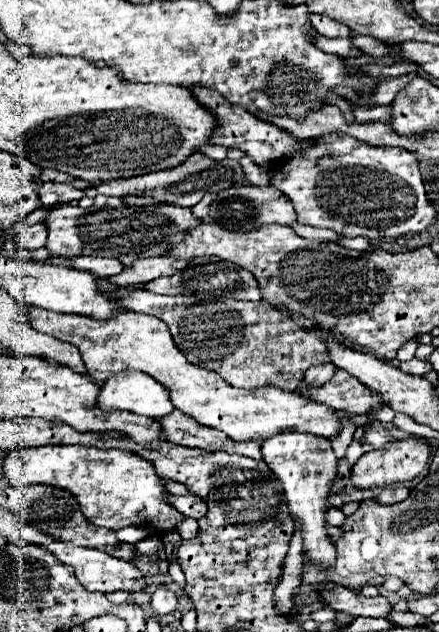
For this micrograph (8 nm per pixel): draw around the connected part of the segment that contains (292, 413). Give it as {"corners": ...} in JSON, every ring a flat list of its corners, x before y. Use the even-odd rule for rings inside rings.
{"corners":[[28,307,28,315,34,329,76,345,80,349,82,361,86,363,88,375,98,383,104,383,108,377,114,377,122,371,144,371,156,381,166,383,166,387,174,395,172,403,176,409,192,415,202,425,226,433,234,441,268,439,282,431,304,431,332,439,340,431,340,421,334,415,334,409,322,403,306,399,298,393,284,393,268,385,250,391,236,389,224,383,224,379,220,379,220,375,216,375,214,371,192,365,174,345,168,325,152,315,124,311,116,315,116,319,104,323,96,323,96,319,88,319,84,315,54,313,36,307]]}

